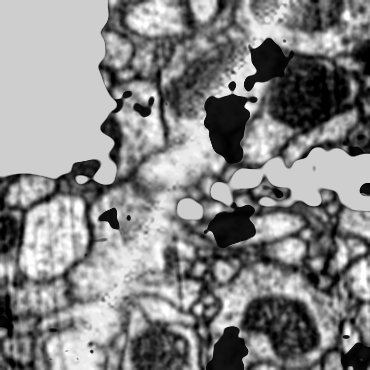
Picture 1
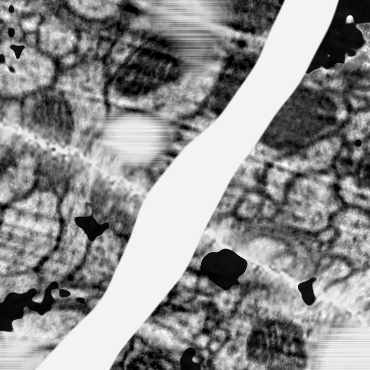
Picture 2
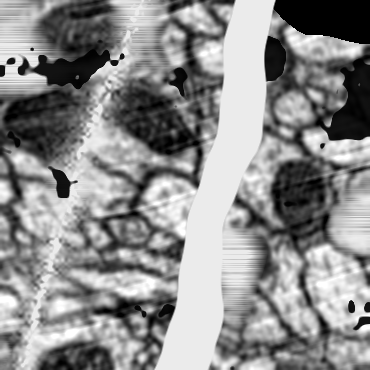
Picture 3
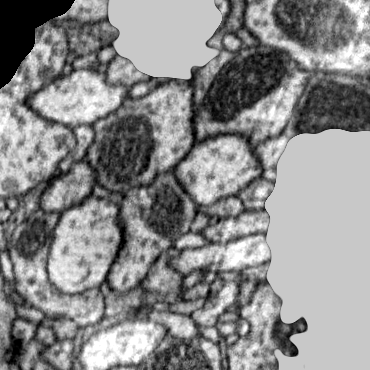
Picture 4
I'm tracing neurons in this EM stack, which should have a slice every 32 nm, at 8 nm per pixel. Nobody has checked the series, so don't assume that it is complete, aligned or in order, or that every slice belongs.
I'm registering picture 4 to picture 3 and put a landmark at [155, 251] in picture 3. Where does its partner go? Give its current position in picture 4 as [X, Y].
[235, 217]

